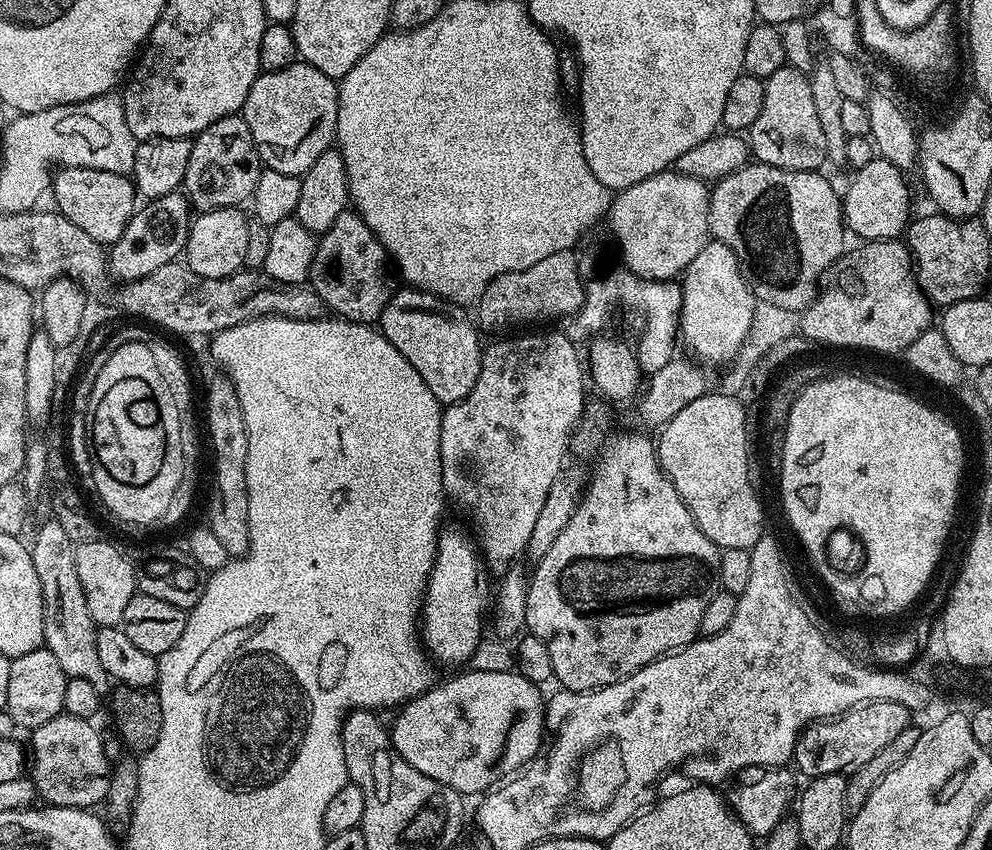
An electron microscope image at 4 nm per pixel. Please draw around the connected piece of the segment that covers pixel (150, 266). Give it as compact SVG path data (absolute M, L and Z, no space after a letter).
M180 190L157 200L149 200L133 212L122 238L118 238L107 253L107 271L110 276L120 280L119 282L136 280L144 275L153 274L160 266L175 261L185 251L188 243L188 212L190 213L188 198Z

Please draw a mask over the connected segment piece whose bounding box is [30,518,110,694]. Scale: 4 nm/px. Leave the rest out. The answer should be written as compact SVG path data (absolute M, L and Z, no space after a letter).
M55 518L49 519L49 524L42 525L36 537L30 540L30 551L34 571L38 574L38 582L42 586L43 647L48 648L50 654L58 658L58 662L62 662L62 670L66 675L86 678L86 682L93 683L94 690L107 693L110 677L98 658L98 626L90 618L90 610L86 610L86 594L82 594L82 582L78 582L76 550L70 534L62 530Z

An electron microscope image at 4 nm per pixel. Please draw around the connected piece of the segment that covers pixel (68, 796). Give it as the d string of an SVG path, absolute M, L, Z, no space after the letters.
M61 714L31 729L30 779L37 797L45 805L92 810L97 807L95 804L103 805L107 801L112 773L103 753L100 728L94 725L92 720Z

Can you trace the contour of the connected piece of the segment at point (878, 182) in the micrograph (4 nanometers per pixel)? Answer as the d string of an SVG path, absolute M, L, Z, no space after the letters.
M877 158L866 166L855 169L852 185L842 196L844 223L847 231L861 236L861 241L895 240L907 229L912 212L905 173L886 159Z

